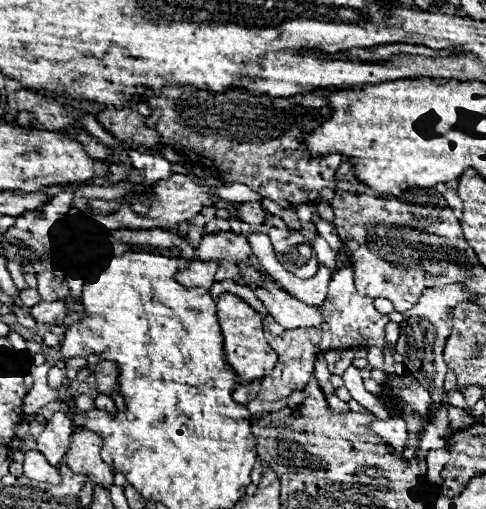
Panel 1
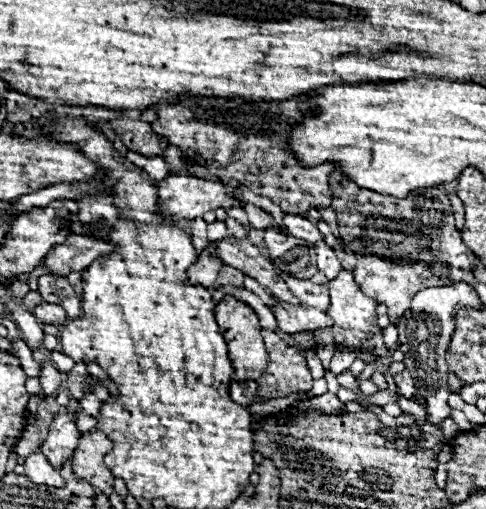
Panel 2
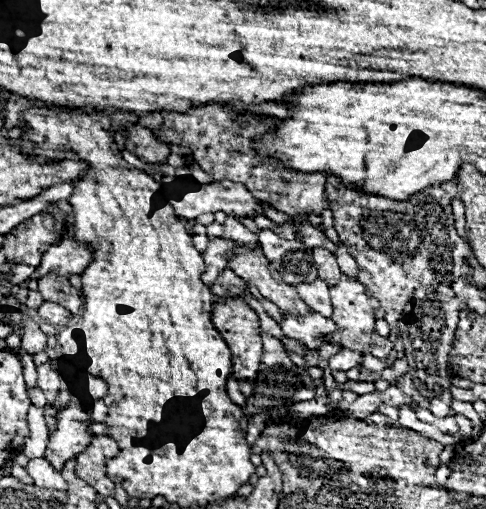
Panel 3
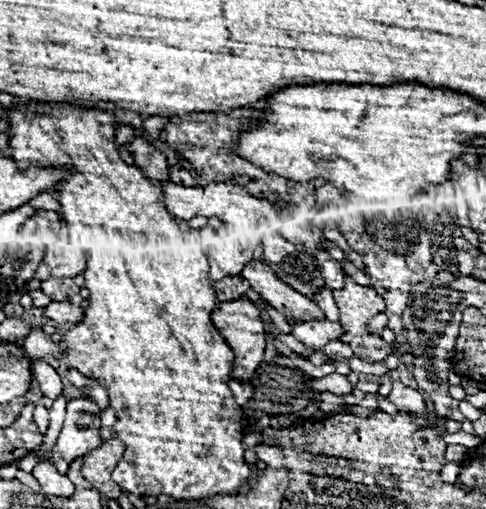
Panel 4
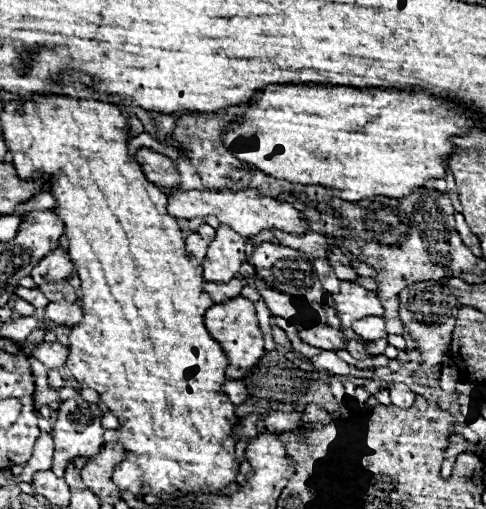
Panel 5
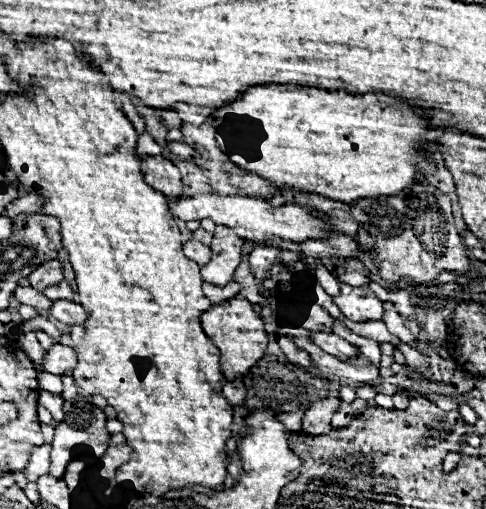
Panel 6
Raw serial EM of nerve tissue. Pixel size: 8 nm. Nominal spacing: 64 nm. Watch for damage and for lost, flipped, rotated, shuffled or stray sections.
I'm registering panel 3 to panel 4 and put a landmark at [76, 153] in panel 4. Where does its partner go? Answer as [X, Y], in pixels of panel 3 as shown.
[80, 153]

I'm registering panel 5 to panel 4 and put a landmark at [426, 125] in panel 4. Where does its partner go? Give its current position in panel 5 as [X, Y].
[430, 125]

